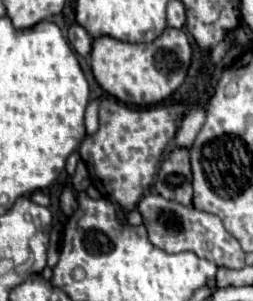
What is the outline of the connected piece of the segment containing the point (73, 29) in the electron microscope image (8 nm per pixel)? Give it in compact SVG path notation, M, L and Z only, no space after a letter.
M72 23L72 25L68 27L68 41L70 41L72 47L76 49L76 53L82 55L82 57L86 57L86 55L90 53L90 49L92 49L92 39L90 39L90 35L88 35L86 29L84 29L82 25L78 25L78 23Z

